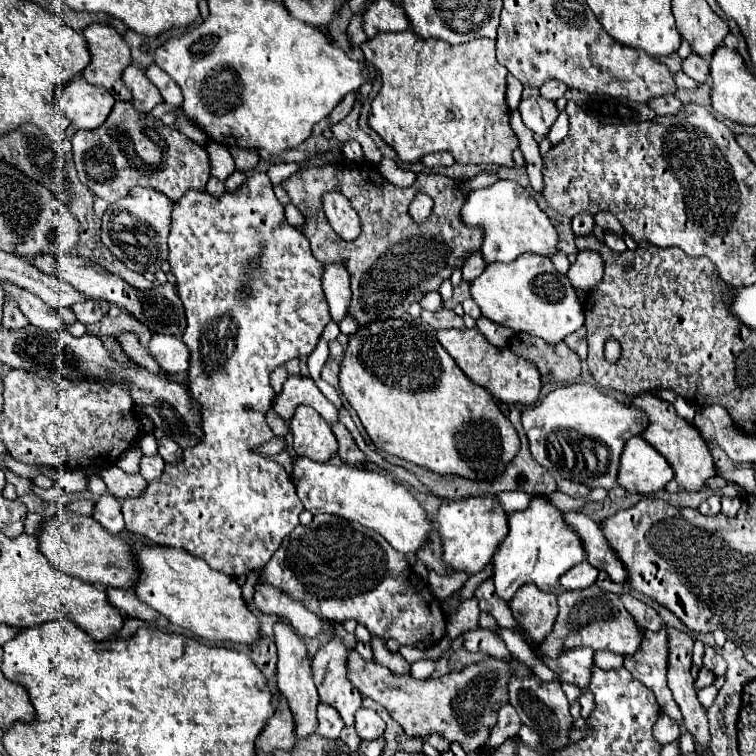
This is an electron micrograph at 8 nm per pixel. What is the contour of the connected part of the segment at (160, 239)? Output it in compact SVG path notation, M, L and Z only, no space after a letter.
M136 186L128 196L110 204L102 216L102 244L134 272L156 272L168 258L168 228L170 212L174 202L170 202L162 192L152 188Z

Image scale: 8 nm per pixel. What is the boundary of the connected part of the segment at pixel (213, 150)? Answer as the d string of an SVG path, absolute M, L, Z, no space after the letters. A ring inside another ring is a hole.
M210 142L206 146L206 150L208 150L208 158L210 158L212 178L218 178L224 182L236 170L232 154L226 150L226 146L218 146L218 142Z

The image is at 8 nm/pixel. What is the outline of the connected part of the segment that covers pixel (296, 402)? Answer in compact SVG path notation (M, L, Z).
M290 376L284 382L282 392L274 400L274 412L290 422L294 418L294 412L298 406L312 406L314 410L320 412L320 416L332 424L338 420L338 410L336 406L316 388L314 380L308 376Z

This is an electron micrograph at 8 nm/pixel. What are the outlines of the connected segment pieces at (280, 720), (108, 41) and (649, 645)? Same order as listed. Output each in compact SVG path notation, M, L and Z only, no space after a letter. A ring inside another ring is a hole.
M278 692L274 694L272 704L276 708L276 714L266 724L266 730L258 736L256 746L266 754L272 754L274 750L290 752L296 746L294 724L290 722L290 710L286 710L286 702L282 702L282 696Z
M90 24L84 32L88 50L92 54L90 64L82 76L94 86L104 86L116 102L130 102L130 92L122 82L122 70L130 64L130 50L120 34L102 24Z
M666 628L658 632L646 630L646 642L642 650L634 656L626 656L624 660L626 670L632 672L642 684L646 684L654 694L656 700L666 716L670 716L676 724L682 724L682 714L678 704L674 702L672 690L668 688L668 636Z

